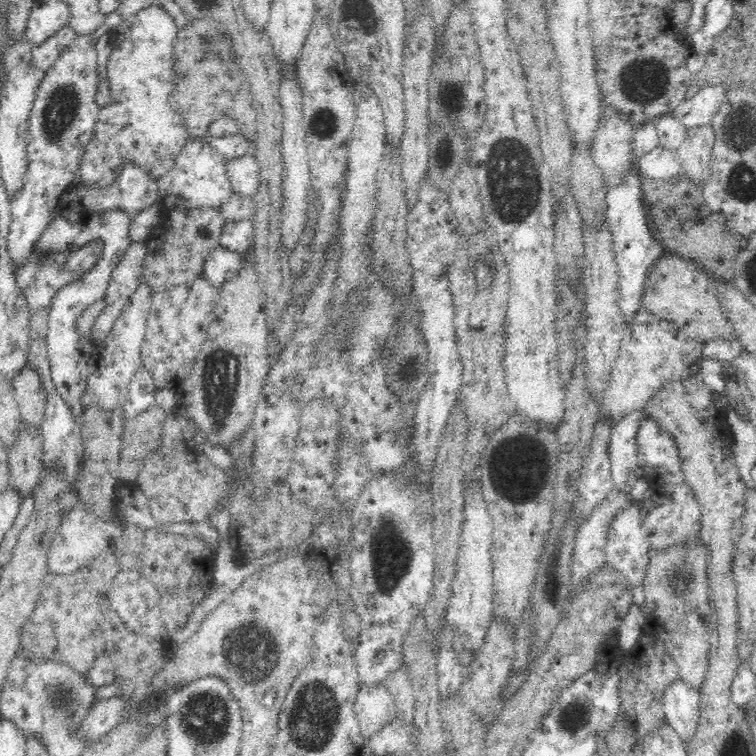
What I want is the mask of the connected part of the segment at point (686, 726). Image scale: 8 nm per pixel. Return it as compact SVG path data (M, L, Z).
M681 679L672 682L661 698L665 720L672 725L686 748L692 744L699 725L700 702L700 690L691 688Z

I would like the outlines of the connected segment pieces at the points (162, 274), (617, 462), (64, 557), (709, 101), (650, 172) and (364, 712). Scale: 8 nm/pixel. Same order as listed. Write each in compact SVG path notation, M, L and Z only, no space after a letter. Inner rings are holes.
M178 205L172 209L167 218L162 218L165 222L165 231L160 238L159 251L156 254L148 251L148 256L145 256L143 266L143 280L147 285L154 290L164 290L176 285L184 285L192 282L192 280L202 276L204 264L210 253L220 247L220 236L227 219L219 212L218 209L212 207L192 208L187 209L183 205Z
M643 409L628 412L618 424L613 426L610 435L609 457L614 486L622 492L630 492L639 479L639 454L636 442L641 420L647 416Z
M80 499L71 509L65 512L61 518L58 530L52 540L50 552L48 552L48 570L50 574L70 574L72 570L78 570L93 562L100 552L104 552L112 542L116 542L122 536L122 528L114 522L104 522L104 519L94 515L84 500Z
M701 85L696 96L684 100L674 111L676 120L688 129L710 127L714 114L726 101L726 90L722 85L707 87Z
M658 146L639 158L637 170L641 176L669 179L681 173L679 161L676 151Z
M360 684L356 702L358 702L356 718L358 720L362 718L360 720L360 730L362 732L370 732L370 736L372 736L372 732L378 732L390 720L396 718L394 700L392 700L392 696L388 694L388 690L382 684L378 684L378 686Z

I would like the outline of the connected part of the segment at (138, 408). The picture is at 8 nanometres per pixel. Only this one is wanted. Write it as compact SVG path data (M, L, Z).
M141 364L136 374L132 376L130 386L128 386L128 396L122 405L124 418L134 418L155 403L156 386L152 380L151 372Z

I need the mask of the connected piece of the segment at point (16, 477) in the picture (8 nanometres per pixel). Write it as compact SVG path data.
M25 428L20 430L20 440L10 446L9 450L9 486L24 497L35 489L41 480L43 470L43 435L39 428Z

